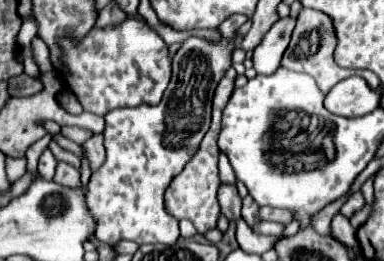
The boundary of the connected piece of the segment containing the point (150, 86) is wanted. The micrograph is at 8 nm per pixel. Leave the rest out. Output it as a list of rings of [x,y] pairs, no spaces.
[[[127,18],[115,28],[93,28],[83,40],[61,40],[63,62],[69,68],[67,86],[75,92],[83,110],[105,116],[115,108],[133,108],[141,104],[159,104],[169,78],[171,58],[167,44],[151,30],[143,18]]]

